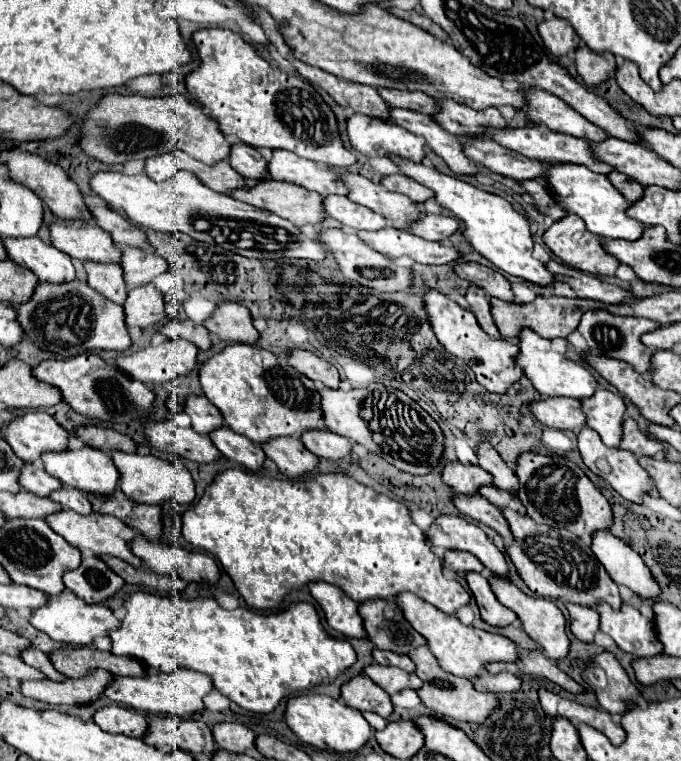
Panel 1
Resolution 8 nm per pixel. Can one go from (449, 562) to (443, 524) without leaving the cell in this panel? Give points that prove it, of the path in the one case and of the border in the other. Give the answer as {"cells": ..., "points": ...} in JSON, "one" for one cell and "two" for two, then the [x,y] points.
{"cells":"two","points":[[445,550],[459,549],[460,551],[472,553],[480,563],[485,565],[486,572]]}

